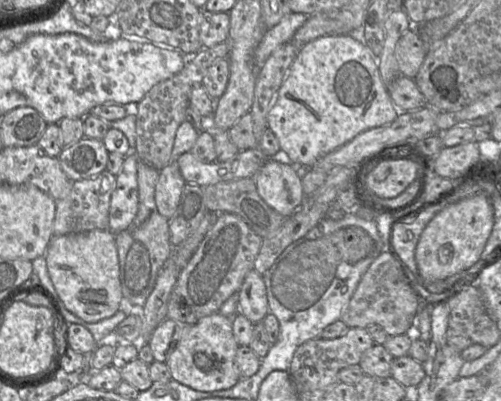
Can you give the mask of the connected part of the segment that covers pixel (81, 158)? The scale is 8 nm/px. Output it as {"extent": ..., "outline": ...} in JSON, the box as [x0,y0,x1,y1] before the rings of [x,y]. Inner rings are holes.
{"extent":[57,137,109,181],"outline":[[[84,137],[63,148],[57,158],[67,177],[77,181],[94,177],[106,170],[109,152],[102,140]]]}

